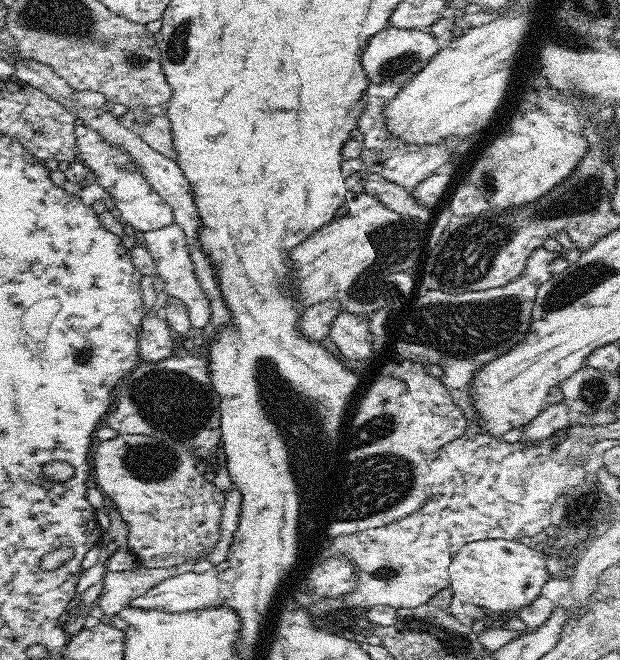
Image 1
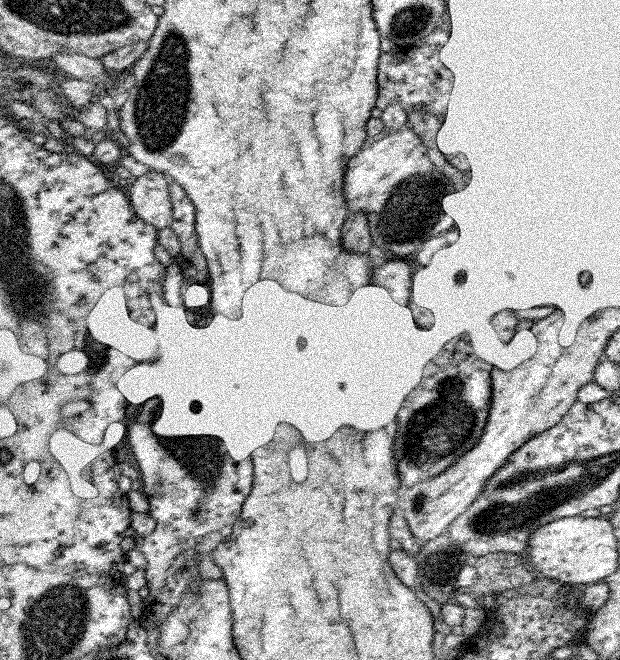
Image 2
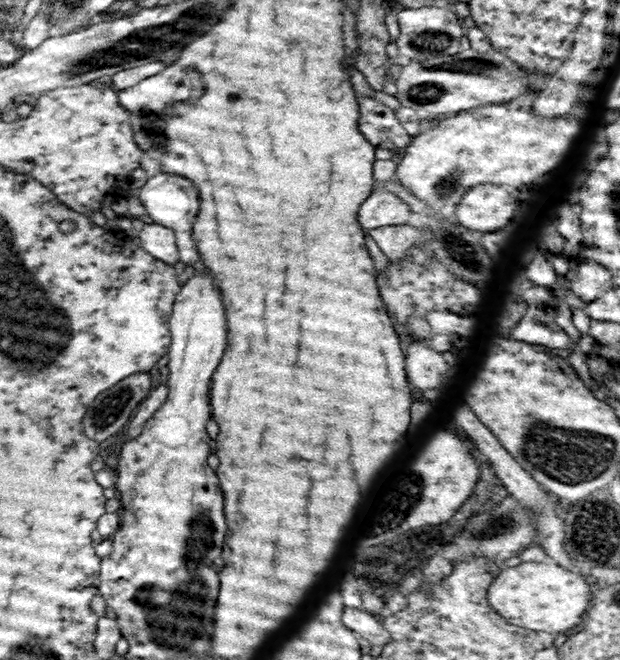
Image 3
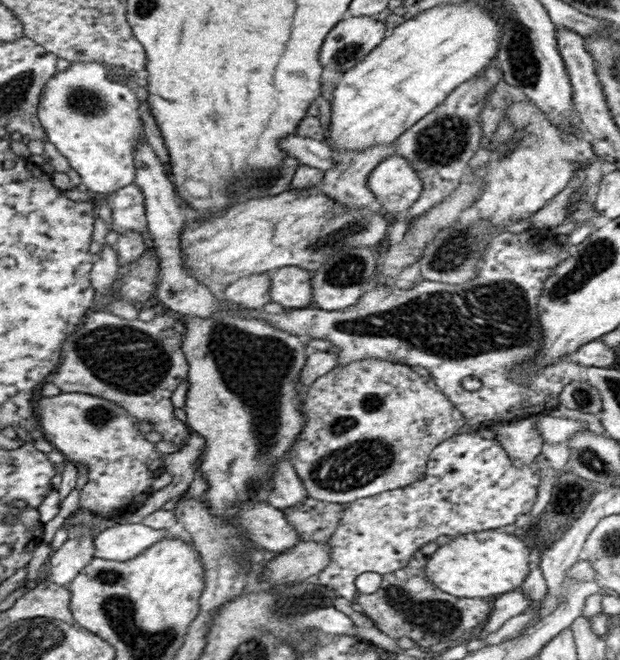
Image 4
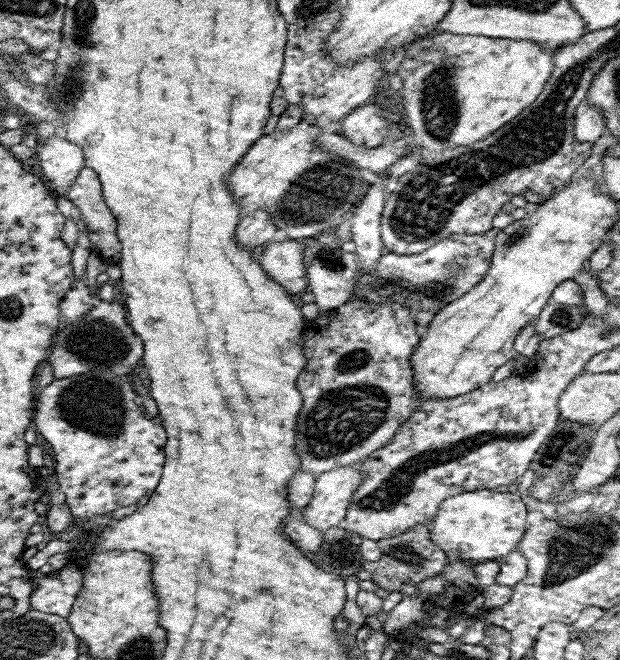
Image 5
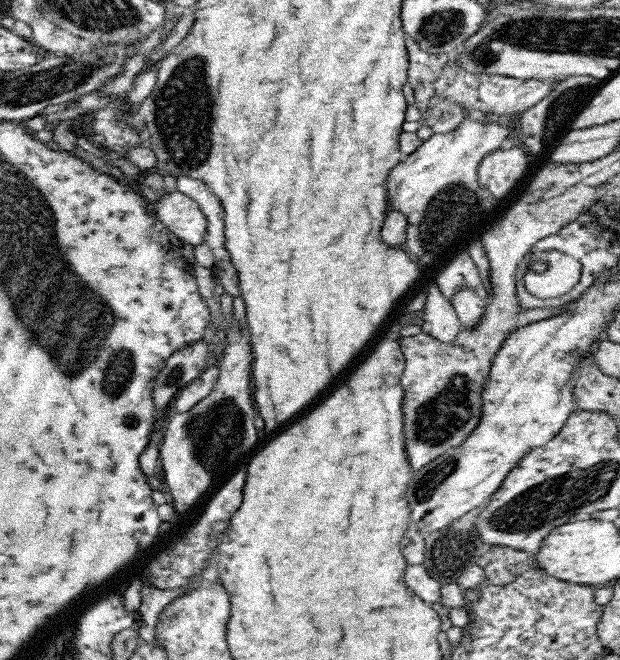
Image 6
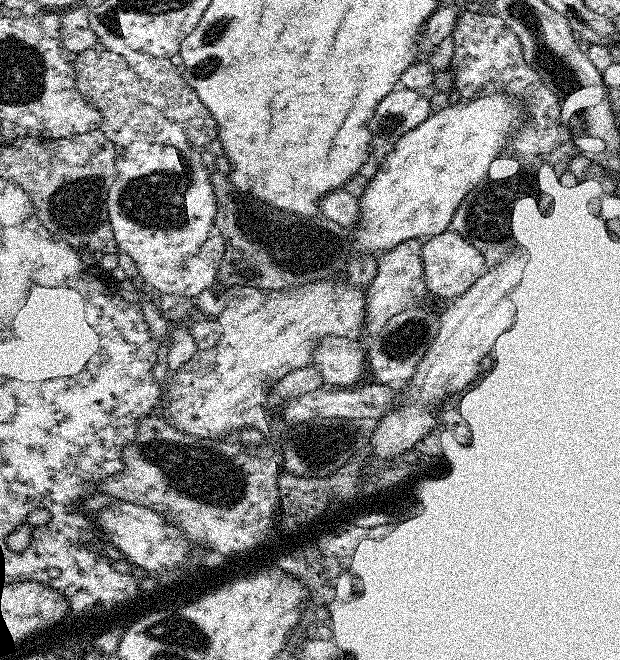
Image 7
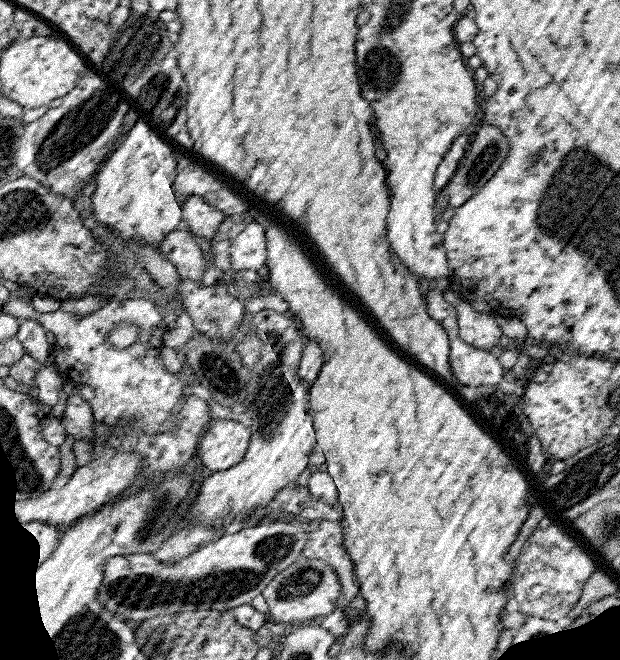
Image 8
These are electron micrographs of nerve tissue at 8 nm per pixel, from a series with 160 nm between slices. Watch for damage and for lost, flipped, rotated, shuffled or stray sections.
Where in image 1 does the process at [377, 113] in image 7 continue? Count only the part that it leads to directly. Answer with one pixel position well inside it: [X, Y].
[396, 53]

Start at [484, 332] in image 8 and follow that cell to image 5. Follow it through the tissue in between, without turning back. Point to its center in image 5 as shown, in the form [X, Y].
[60, 162]

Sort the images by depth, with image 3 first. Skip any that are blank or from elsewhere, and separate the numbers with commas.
3, 8, 6, 2, 5, 1, 4, 7

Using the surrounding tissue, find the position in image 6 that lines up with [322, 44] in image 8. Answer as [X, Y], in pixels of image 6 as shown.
[277, 509]

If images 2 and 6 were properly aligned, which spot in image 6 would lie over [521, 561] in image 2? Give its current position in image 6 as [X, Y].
[520, 559]

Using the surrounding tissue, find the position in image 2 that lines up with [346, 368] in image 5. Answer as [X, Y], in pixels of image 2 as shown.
[433, 391]

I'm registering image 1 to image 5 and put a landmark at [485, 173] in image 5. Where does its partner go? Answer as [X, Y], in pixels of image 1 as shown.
[529, 224]

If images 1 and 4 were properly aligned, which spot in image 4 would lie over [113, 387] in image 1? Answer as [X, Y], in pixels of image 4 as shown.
[70, 344]

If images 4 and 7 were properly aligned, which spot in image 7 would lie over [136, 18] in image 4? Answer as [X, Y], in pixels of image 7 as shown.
[192, 85]

